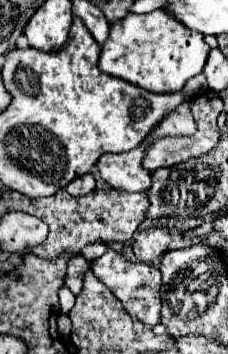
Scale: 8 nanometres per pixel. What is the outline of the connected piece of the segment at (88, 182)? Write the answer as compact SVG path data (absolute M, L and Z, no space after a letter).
M85 174L81 178L75 178L73 182L69 182L69 186L65 190L69 190L73 196L85 196L95 188L95 178L91 174Z

